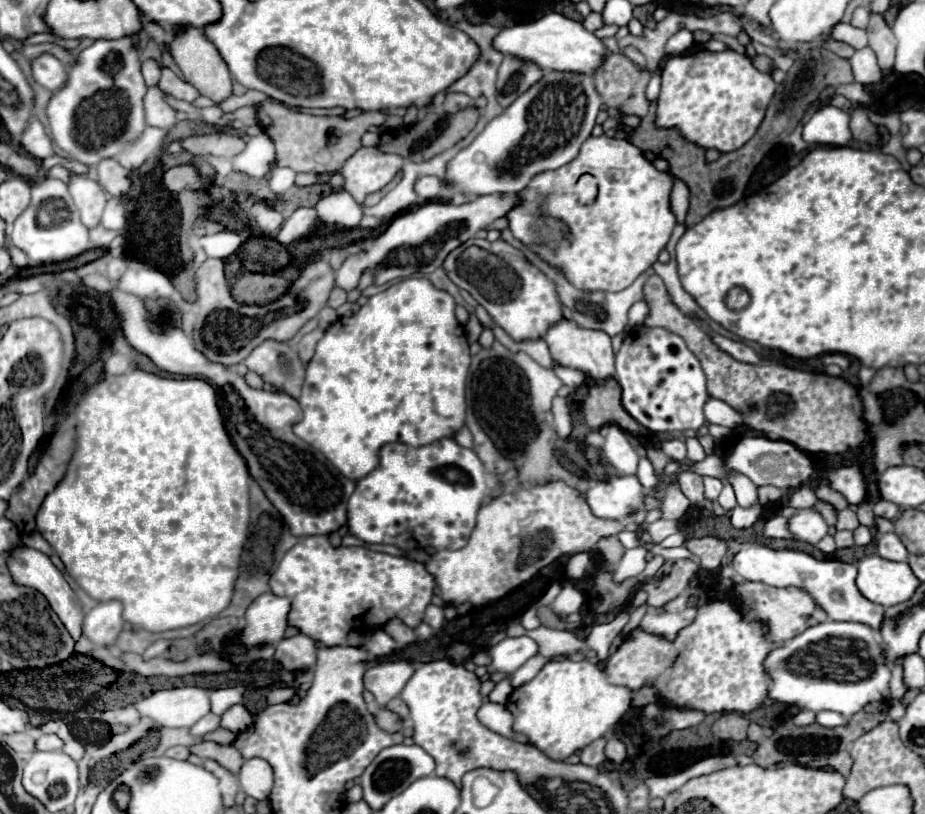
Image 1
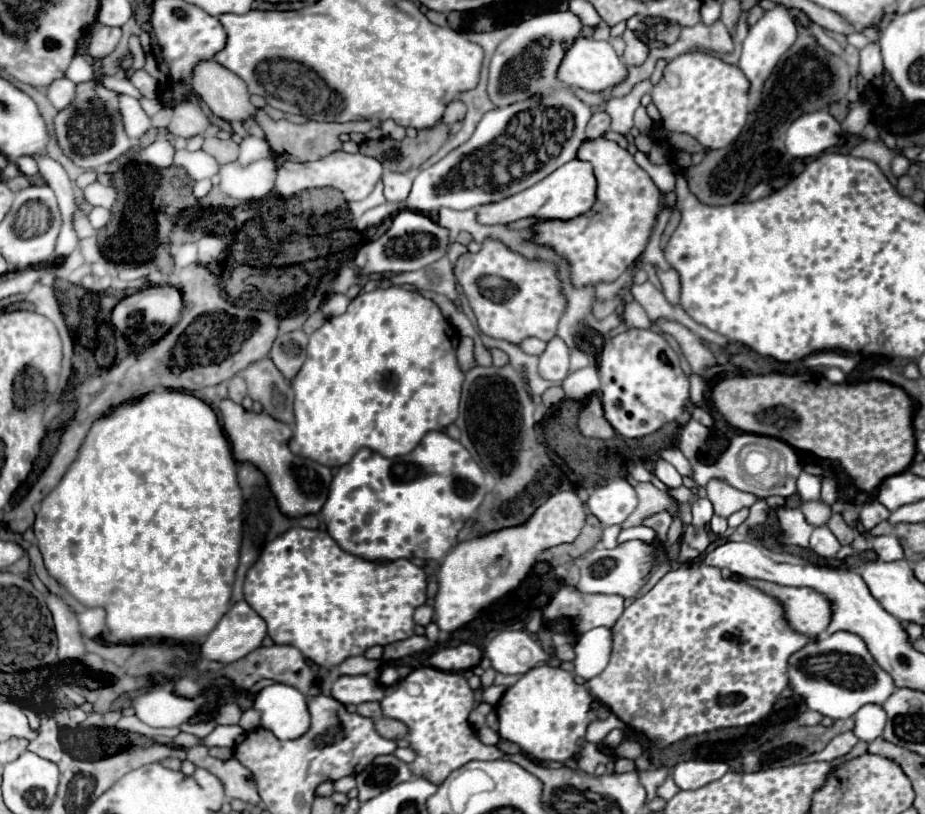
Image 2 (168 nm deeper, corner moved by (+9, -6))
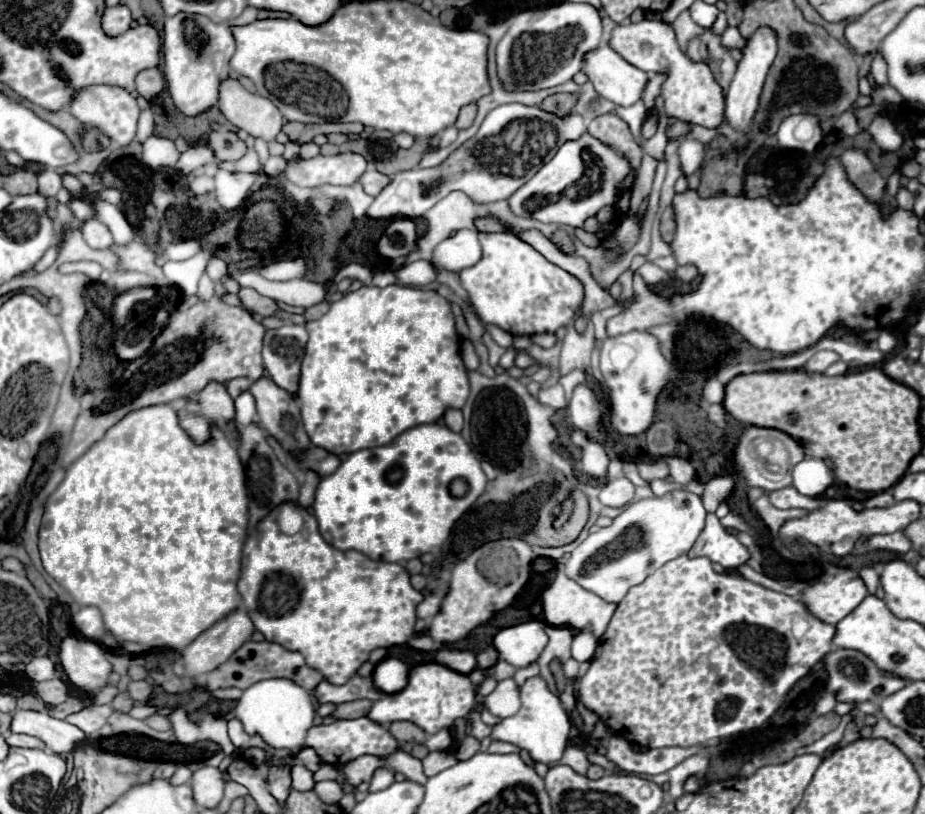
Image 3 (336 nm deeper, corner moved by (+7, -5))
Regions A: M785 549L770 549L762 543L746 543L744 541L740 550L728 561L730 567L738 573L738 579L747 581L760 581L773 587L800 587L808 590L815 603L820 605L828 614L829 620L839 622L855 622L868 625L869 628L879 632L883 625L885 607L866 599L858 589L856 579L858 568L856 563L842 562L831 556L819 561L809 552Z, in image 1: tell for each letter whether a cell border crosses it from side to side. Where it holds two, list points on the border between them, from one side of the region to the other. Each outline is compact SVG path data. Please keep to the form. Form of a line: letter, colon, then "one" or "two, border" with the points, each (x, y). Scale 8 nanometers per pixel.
A: one

